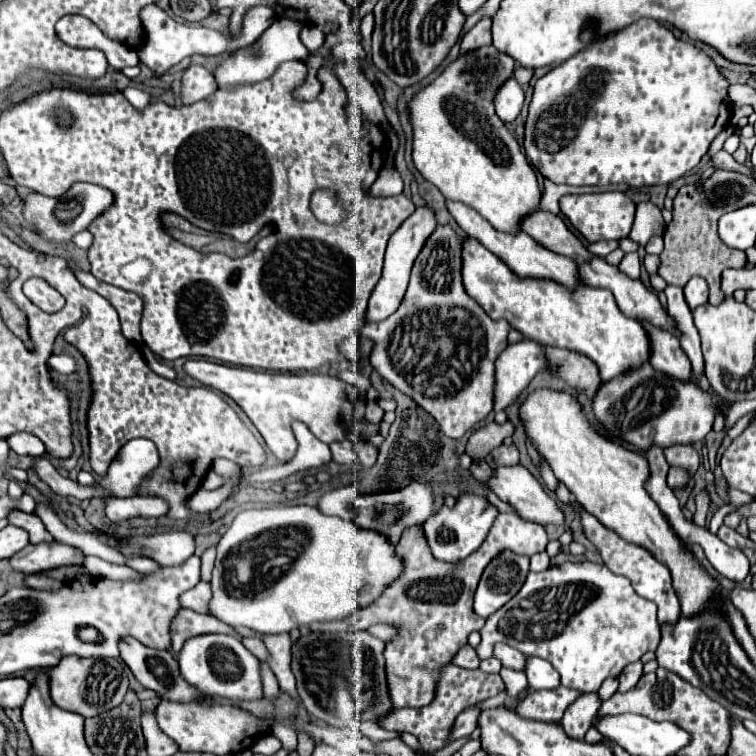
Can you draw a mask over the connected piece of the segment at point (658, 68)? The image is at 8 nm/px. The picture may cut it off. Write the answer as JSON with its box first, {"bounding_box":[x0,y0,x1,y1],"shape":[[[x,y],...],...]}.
{"bounding_box":[526,18,730,188],"shape":[[[640,18],[608,36],[598,36],[598,24],[588,24],[580,40],[586,42],[586,50],[538,78],[528,106],[526,158],[552,182],[570,186],[628,184],[632,188],[672,184],[696,168],[714,138],[730,126],[730,82],[704,50],[676,38],[660,20]]]}

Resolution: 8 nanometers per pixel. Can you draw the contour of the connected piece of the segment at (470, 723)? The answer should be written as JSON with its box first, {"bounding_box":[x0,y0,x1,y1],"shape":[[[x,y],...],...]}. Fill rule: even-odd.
{"bounding_box":[450,706,480,740],"shape":[[[470,706],[468,710],[464,710],[456,718],[450,738],[458,740],[458,738],[464,738],[464,736],[470,736],[476,730],[476,726],[478,726],[478,716],[480,716],[480,708],[478,706]]]}

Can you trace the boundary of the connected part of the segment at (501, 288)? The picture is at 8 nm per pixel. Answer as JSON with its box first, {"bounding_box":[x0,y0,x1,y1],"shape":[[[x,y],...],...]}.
{"bounding_box":[462,238,650,382],"shape":[[[474,238],[464,242],[462,258],[464,288],[490,318],[508,320],[508,324],[522,332],[524,338],[532,338],[544,346],[584,354],[598,366],[602,382],[634,370],[640,366],[640,362],[650,362],[650,338],[646,328],[640,322],[624,316],[608,290],[582,286],[576,292],[570,292],[552,280],[518,278],[498,256],[494,256]]]}

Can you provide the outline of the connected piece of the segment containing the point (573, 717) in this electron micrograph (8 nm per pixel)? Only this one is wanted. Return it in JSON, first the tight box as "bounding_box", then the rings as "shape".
{"bounding_box":[562,692,600,740],"shape":[[[586,692],[586,694],[580,694],[564,712],[562,716],[562,728],[564,732],[570,736],[570,738],[578,738],[582,740],[586,730],[590,728],[592,724],[592,718],[596,716],[600,708],[600,696],[598,694],[592,694],[592,692]]]}

